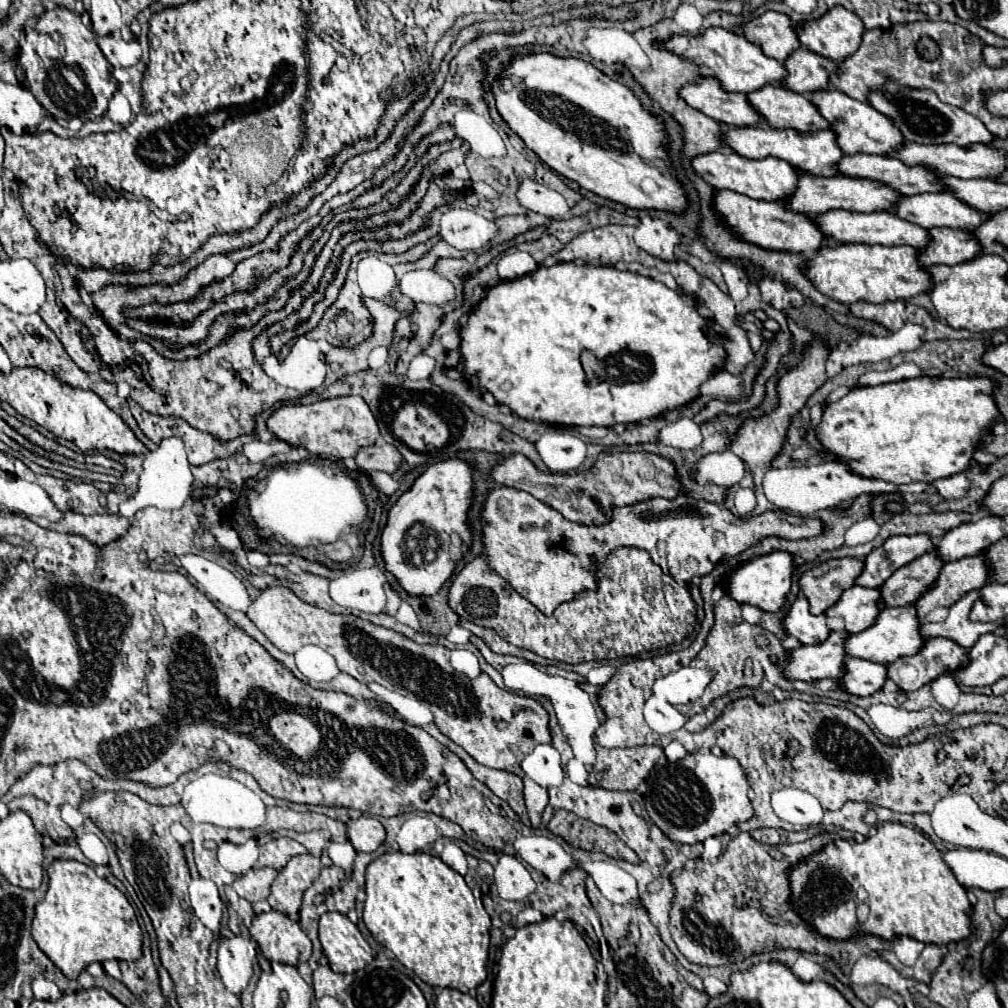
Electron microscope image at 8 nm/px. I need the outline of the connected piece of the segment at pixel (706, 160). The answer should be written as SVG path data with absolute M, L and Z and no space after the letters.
M712 151L704 155L696 155L692 157L692 169L698 177L702 177L708 185L716 189L728 189L728 191L742 193L752 199L764 199L764 201L776 201L776 199L792 195L792 191L796 189L796 181L800 177L796 167L782 159L776 159L776 157L748 159L734 151Z

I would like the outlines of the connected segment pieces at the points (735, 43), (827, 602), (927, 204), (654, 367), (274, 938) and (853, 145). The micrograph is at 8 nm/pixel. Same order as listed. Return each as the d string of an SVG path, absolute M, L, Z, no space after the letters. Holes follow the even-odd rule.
M708 27L700 35L672 35L666 41L654 41L654 47L664 47L664 51L684 55L684 59L692 59L692 63L700 63L700 67L710 69L714 79L720 81L720 87L724 87L724 91L750 93L766 83L776 83L786 75L782 63L766 57L760 47L748 43L738 33L726 31L722 27Z
M852 557L828 559L808 571L798 579L800 591L810 603L812 615L822 615L832 607L844 589L854 585L854 579L862 571L862 561Z
M924 193L900 197L894 203L892 213L924 229L930 227L974 229L986 219L986 213L968 207L966 203L958 201L952 193Z
M556 263L550 267L538 267L534 273L524 275L520 279L514 281L500 281L498 285L490 287L482 301L478 303L476 309L472 309L468 313L468 321L466 325L460 329L460 357L464 361L464 371L472 377L478 379L478 387L492 393L494 399L502 405L508 405L512 409L512 413L520 419L528 419L528 421L546 421L546 423L564 423L564 425L574 425L574 427L612 427L616 423L636 423L642 419L652 419L658 417L664 411L670 411L674 407L680 407L684 403L688 403L690 399L694 399L698 395L698 387L716 371L722 367L726 353L724 347L720 343L720 337L714 333L710 339L708 329L706 329L706 319L700 317L698 309L696 309L696 297L692 295L680 295L672 289L668 289L664 283L654 281L650 277L642 277L638 273L630 273L630 271L622 271L616 267L592 267L592 265L574 265L574 263ZM588 349L592 351L598 361L608 361L608 375L604 375L604 379L594 379L594 381L586 381L586 373L580 365L580 353Z
M278 911L256 915L250 925L250 935L268 961L300 965L312 955L312 943L300 925Z
M836 89L814 91L810 95L810 99L812 99L812 103L816 103L816 107L820 107L820 115L824 115L824 119L828 119L828 123L832 123L830 131L836 135L836 143L846 155L856 155L856 153L884 155L884 153L898 149L900 143L904 141L902 133L892 125L892 121L886 115L874 111L868 103L850 99L842 91L836 91Z

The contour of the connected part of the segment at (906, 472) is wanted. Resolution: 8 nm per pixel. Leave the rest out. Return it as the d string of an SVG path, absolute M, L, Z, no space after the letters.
M916 377L876 387L854 387L836 403L824 405L824 415L820 425L814 429L814 435L828 455L848 465L856 475L882 479L894 485L912 481L932 483L968 467L972 451L980 443L982 433L986 433L998 419L998 409L990 395L992 389L994 385L986 377Z

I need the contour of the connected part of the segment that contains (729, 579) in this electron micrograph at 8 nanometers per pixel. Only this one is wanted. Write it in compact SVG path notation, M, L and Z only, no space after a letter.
M770 553L762 557L754 557L746 561L744 565L732 569L732 573L726 575L726 593L738 601L748 603L754 607L760 607L762 611L780 611L786 593L790 591L790 577L792 577L792 555L790 553Z

